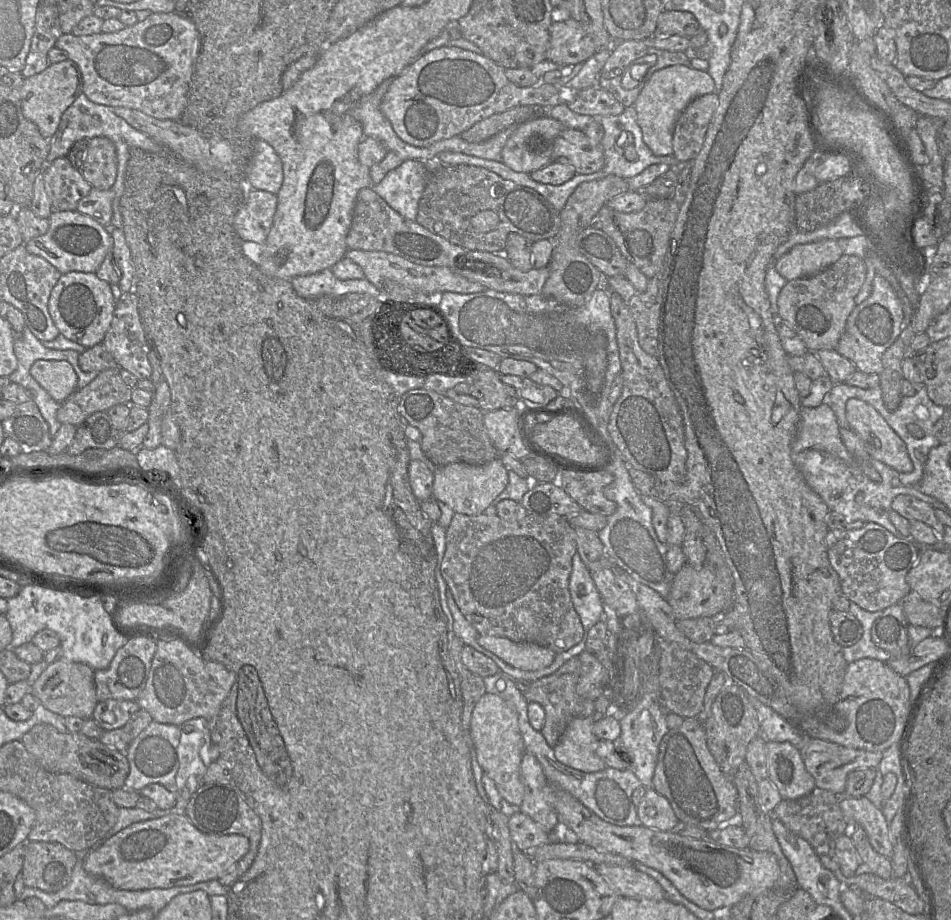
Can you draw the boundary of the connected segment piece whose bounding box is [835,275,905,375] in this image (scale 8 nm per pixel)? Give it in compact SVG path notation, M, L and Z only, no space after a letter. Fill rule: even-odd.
M876 275L870 296L856 305L848 316L844 333L835 350L852 361L857 370L880 375L883 368L882 356L898 338L904 325L905 313L901 300L887 279Z

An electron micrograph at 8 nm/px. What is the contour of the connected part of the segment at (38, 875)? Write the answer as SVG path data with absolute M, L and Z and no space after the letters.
M26 841L20 872L27 888L56 893L69 882L78 855L58 842Z

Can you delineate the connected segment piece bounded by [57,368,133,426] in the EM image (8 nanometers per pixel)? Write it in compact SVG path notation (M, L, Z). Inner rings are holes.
M120 370L101 371L93 381L75 391L61 404L57 420L61 424L79 426L96 412L108 411L119 404L130 404L133 389L124 383Z

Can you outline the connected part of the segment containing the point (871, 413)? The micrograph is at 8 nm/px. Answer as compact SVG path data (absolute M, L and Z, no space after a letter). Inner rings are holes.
M850 398L846 403L846 419L873 459L898 472L913 470L906 444L873 406L858 398Z

